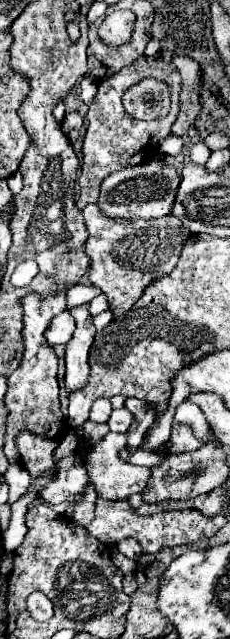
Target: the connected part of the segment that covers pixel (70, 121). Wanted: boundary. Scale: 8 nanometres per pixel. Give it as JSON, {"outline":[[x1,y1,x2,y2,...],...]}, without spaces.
{"outline":[[74,110,74,112,68,112,66,114,66,118,64,118,64,122,62,122,62,130,68,134,72,128,80,128,82,126,82,118,80,118,80,114]]}

